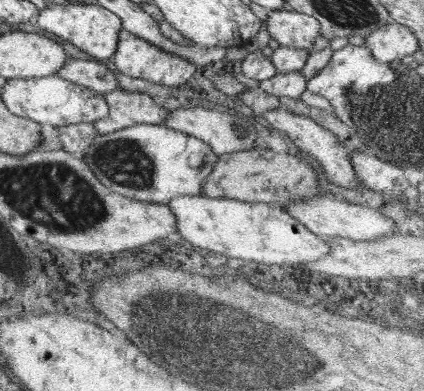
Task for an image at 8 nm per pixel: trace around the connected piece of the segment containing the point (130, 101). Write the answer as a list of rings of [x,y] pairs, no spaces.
[[[114,89],[112,92],[104,94],[106,102],[109,104],[109,115],[93,123],[94,130],[99,135],[108,134],[112,131],[124,130],[139,124],[162,125],[167,118],[169,111],[162,107],[161,102],[154,96],[139,91],[125,91],[124,89]]]

